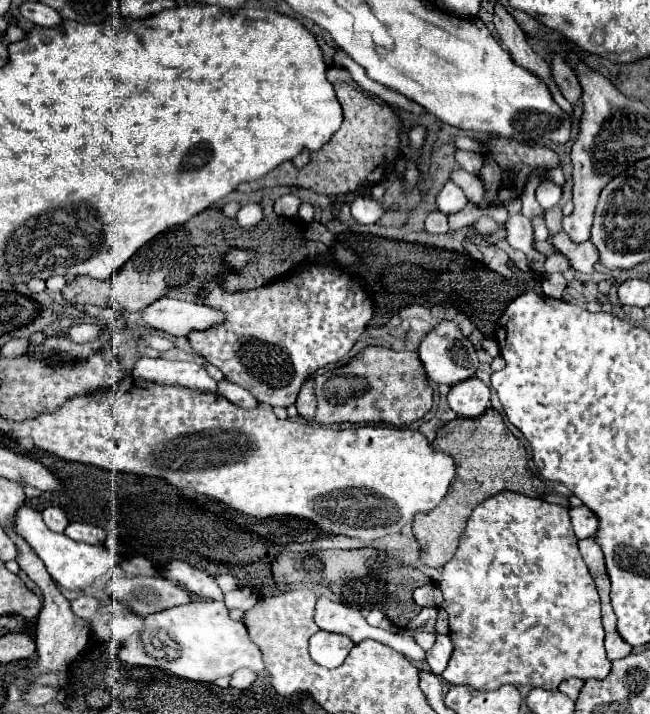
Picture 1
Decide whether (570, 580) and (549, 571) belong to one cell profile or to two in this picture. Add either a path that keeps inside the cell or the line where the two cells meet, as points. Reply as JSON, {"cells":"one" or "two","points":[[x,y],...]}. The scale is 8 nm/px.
{"cells":"one","points":[[560,577]]}

